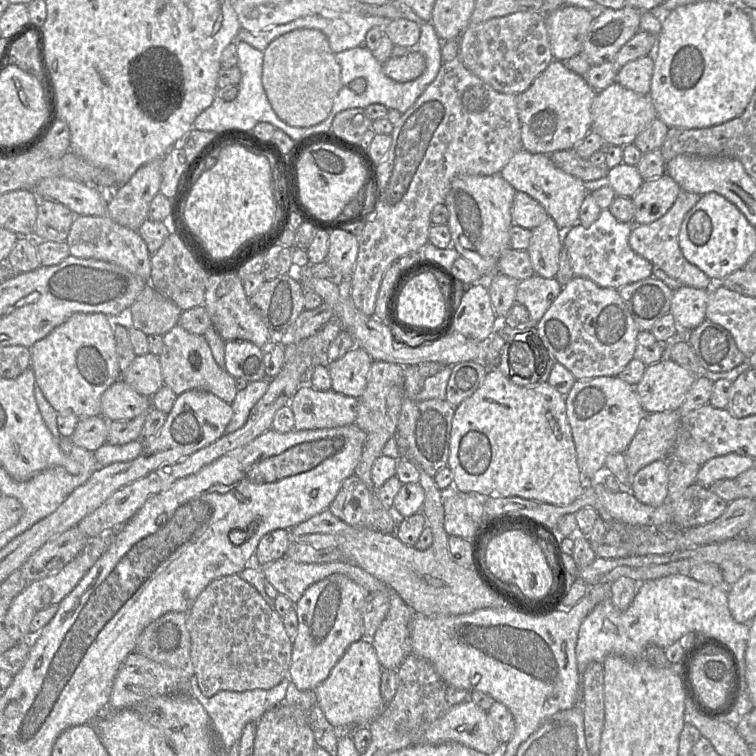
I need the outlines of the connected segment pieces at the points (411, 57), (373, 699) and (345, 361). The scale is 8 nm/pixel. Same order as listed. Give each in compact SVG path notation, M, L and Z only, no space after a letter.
M411 49L407 54L398 58L390 57L382 64L385 75L398 83L417 79L423 74L425 68L424 56L415 49Z
M362 638L347 648L327 679L314 689L317 705L332 726L338 730L368 726L383 712L386 704L380 692L382 670L370 640Z
M359 345L340 359L327 365L332 390L346 396L359 398L365 391L373 359Z

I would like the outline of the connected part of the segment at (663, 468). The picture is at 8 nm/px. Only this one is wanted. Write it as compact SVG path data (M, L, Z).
M658 460L639 470L633 477L630 492L643 504L662 506L668 498L668 461Z

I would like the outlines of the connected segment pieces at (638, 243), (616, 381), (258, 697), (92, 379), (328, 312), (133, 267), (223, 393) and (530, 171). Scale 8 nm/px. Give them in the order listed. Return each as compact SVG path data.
M681 191L668 212L660 219L642 225L634 225L629 237L631 249L648 260L655 268L659 268L668 276L680 281L683 285L695 289L710 290L714 284L702 270L690 263L679 246L679 233L686 214L698 203L700 195Z
M618 376L576 380L565 401L580 472L585 481L596 481L605 472L607 456L626 451L648 413L635 387Z
M192 676L190 678L190 695L199 701L207 712L221 748L223 751L227 751L240 741L246 724L249 722L258 722L265 712L279 706L285 701L289 683L290 679L286 676L279 684L268 690L254 689L243 692L220 691L212 697L207 698L200 690L197 678Z
M76 312L29 348L36 386L58 414L74 414L80 419L101 416L102 394L121 378L113 326L114 321L103 313Z
M324 302L313 310L304 310L285 330L271 331L271 340L283 346L296 343L316 333L333 318L332 309Z
M76 215L71 225L66 243L70 255L77 258L93 258L114 263L131 274L150 281L151 254L138 231L122 226L109 216Z
M176 324L163 335L163 348L158 357L164 385L177 396L185 391L205 391L214 394L228 404L234 401L238 391L235 378L217 365L203 335L192 334Z
M522 149L503 167L500 175L516 191L524 192L539 202L562 231L579 221L580 207L588 193L584 182L557 168L549 155L533 154Z

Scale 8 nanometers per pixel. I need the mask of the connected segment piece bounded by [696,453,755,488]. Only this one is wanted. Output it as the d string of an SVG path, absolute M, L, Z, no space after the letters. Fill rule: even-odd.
M729 453L710 459L701 466L696 483L704 488L722 479L736 479L740 474L755 467L755 459Z

